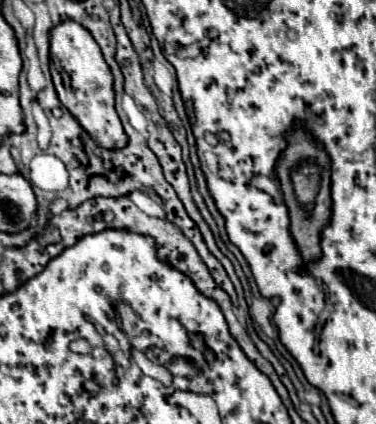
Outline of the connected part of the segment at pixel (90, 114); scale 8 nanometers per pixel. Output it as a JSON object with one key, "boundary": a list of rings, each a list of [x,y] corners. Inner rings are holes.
{"boundary":[[[63,21],[51,31],[51,75],[53,75],[53,83],[55,83],[55,89],[57,89],[61,103],[69,109],[69,113],[79,121],[79,125],[87,131],[87,135],[101,149],[117,151],[117,149],[123,149],[127,145],[127,135],[125,135],[123,125],[119,121],[119,115],[115,111],[115,91],[113,91],[111,69],[103,61],[101,49],[95,43],[95,39],[91,37],[91,33],[87,33],[87,29],[83,29],[75,21]]]}

